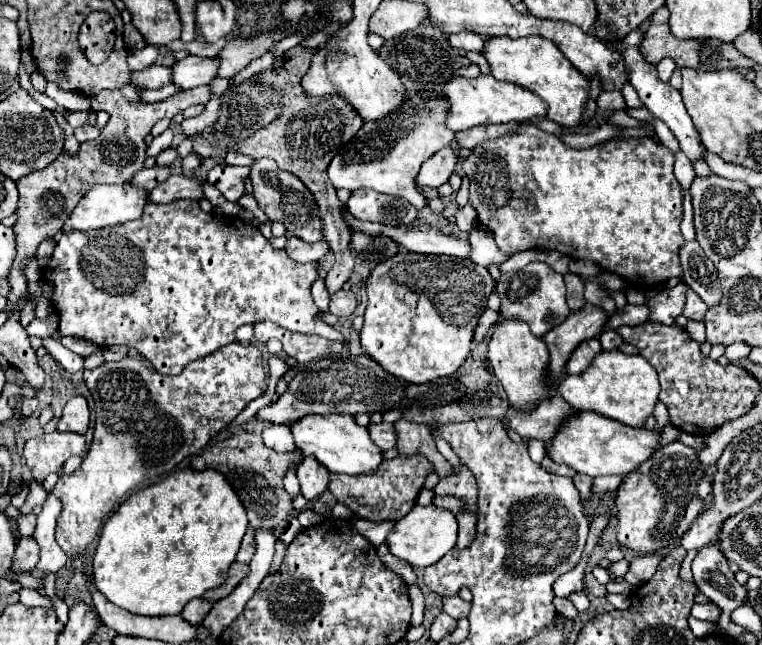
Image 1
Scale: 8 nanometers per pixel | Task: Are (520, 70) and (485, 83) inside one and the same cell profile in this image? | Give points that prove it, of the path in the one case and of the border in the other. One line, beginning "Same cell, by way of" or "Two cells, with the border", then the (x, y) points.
Two cells, with the border (491, 73), (496, 80), (509, 82), (536, 93), (536, 96), (539, 96), (547, 104), (547, 117)

